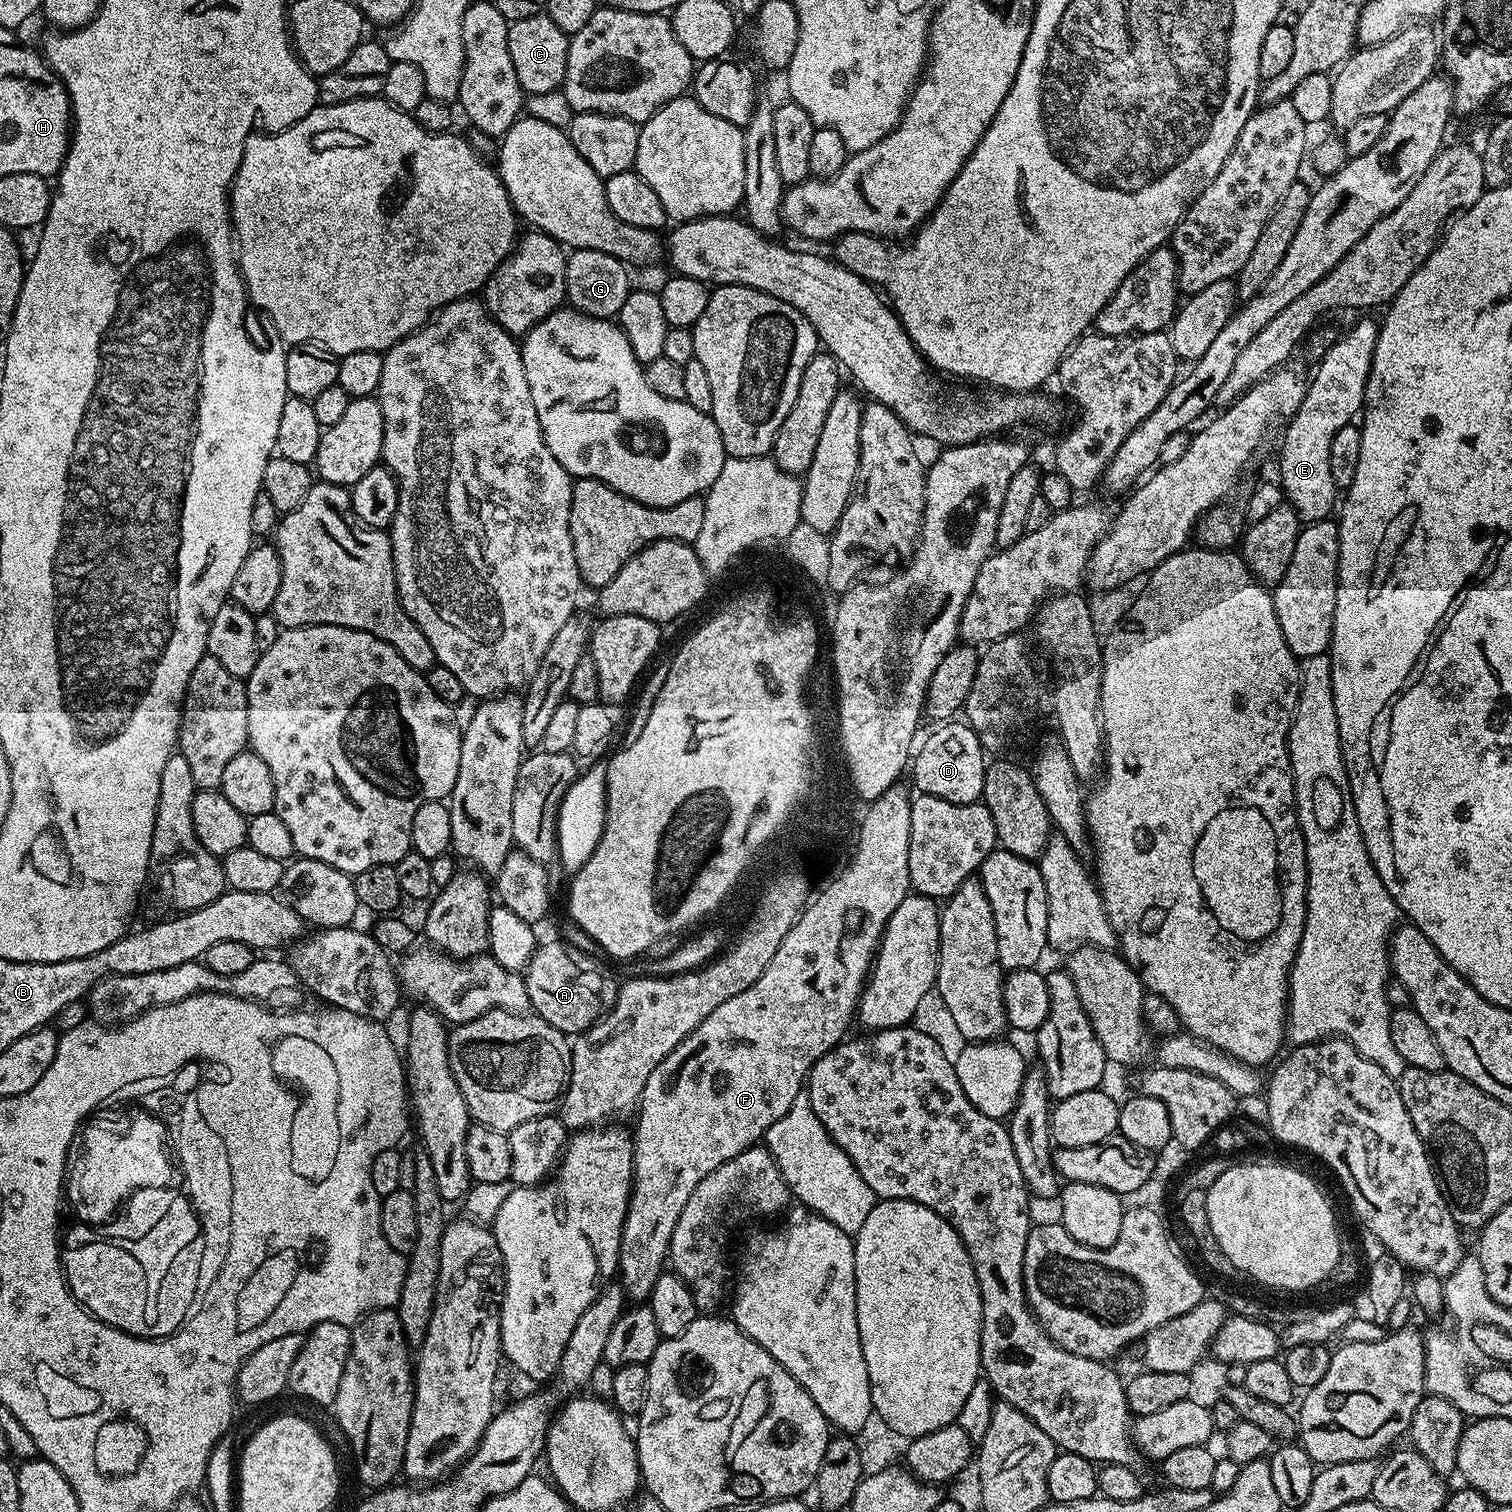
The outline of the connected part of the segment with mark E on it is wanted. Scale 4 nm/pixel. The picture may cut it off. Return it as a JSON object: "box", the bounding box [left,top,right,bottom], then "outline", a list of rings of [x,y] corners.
{"box":[1278,319,1379,521],"outline":[[[1374,319],[1360,320],[1345,336],[1337,335],[1336,341],[1319,357],[1316,373],[1307,381],[1302,406],[1298,406],[1283,429],[1278,483],[1301,521],[1327,520],[1337,507],[1338,489],[1334,474],[1330,474],[1330,445],[1342,426],[1353,423],[1361,415],[1379,333],[1379,323]]]}

